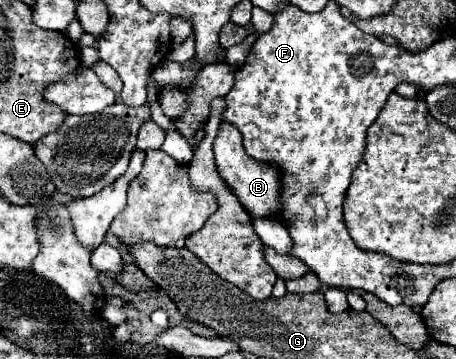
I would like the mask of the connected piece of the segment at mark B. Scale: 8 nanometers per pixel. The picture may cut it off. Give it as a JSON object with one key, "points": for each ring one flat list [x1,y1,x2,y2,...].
{"points":[[221,122,215,144,215,164,219,176,229,184,233,194,239,198,243,208,249,212,253,218,277,218,279,216,279,194,281,194,281,172,279,168,267,164,267,162,257,162,251,156,247,156,243,142,241,142,241,132,233,124]]}

